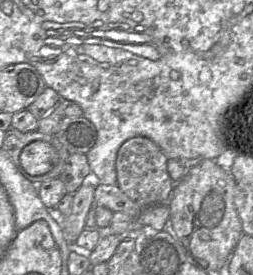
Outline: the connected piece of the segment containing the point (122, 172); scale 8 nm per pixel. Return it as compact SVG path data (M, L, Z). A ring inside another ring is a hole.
M136 136L126 140L118 150L116 157L117 186L140 208L156 204L166 204L175 183L167 171L168 158L149 138Z

